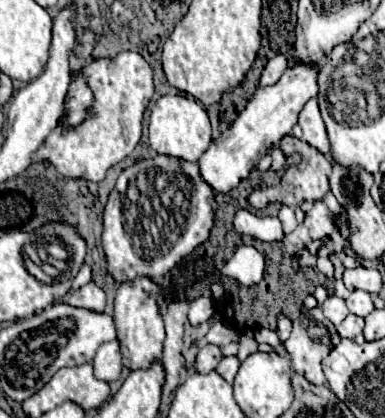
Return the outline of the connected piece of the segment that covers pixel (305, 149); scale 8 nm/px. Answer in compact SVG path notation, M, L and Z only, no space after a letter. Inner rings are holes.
M285 136L279 144L285 156L295 152L301 154L301 162L287 168L279 182L279 200L287 206L297 206L305 200L323 200L329 192L329 160L325 160L325 156L319 150L293 136Z

